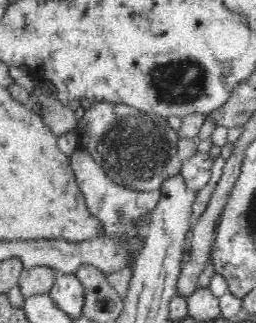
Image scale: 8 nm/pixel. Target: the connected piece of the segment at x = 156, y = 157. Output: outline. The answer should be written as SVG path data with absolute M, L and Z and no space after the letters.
M94 101L77 123L76 147L90 154L106 175L122 187L136 191L160 190L162 183L181 173L178 136L168 120L147 114L134 107Z

